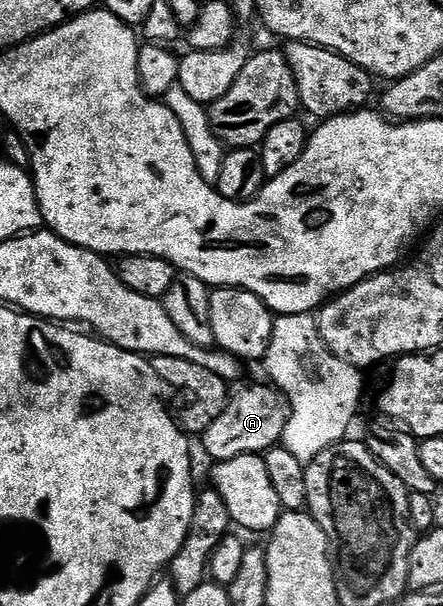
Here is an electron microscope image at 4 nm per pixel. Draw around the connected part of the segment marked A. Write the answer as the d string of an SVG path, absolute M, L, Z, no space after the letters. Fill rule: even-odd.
M272 385L249 386L230 397L219 416L215 416L211 426L200 435L199 442L205 445L214 463L231 460L240 454L264 455L265 451L281 442L286 417L286 403Z

